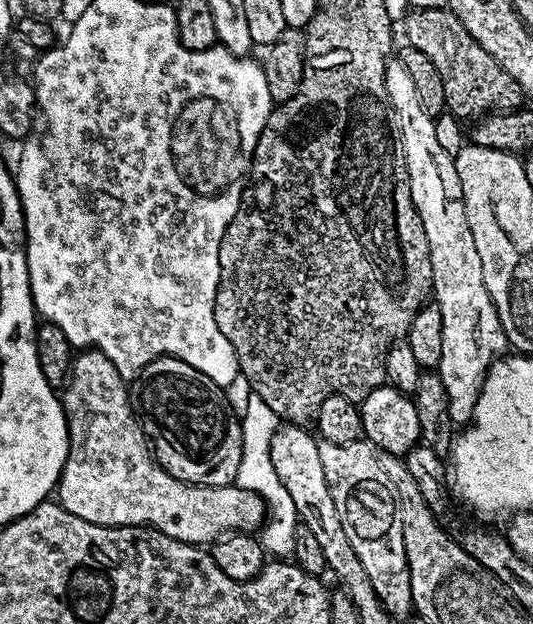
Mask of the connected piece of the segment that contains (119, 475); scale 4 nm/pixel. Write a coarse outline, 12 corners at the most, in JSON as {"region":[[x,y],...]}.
{"region":[[104,353],[75,354],[56,499],[101,527],[210,545],[266,502],[158,464]]}

